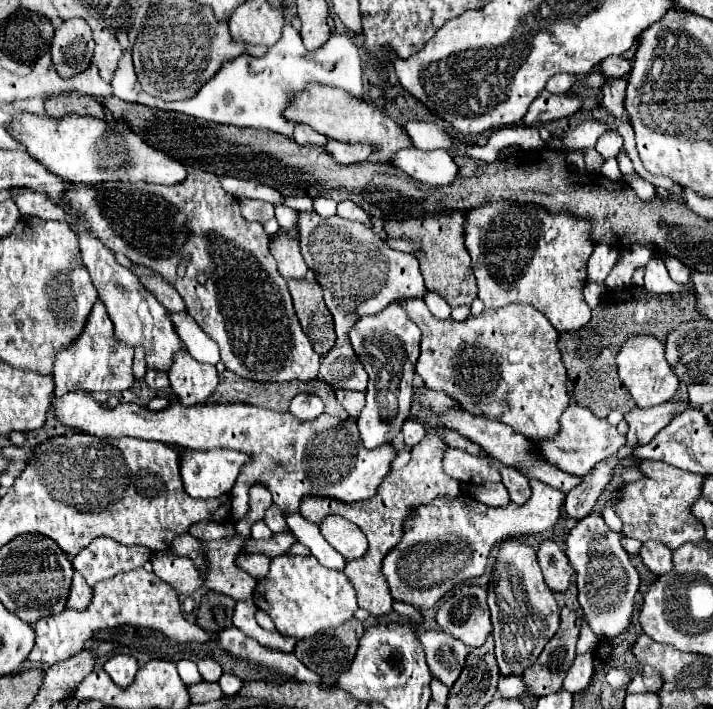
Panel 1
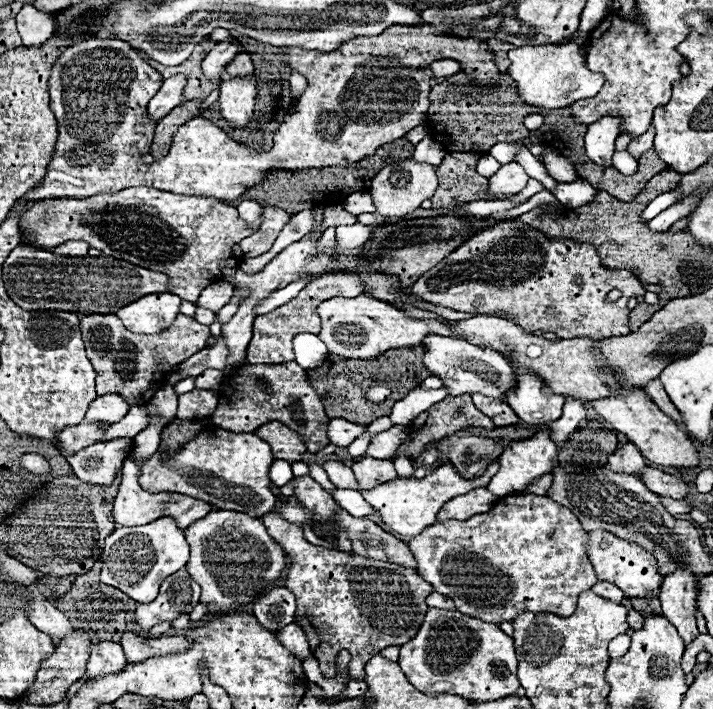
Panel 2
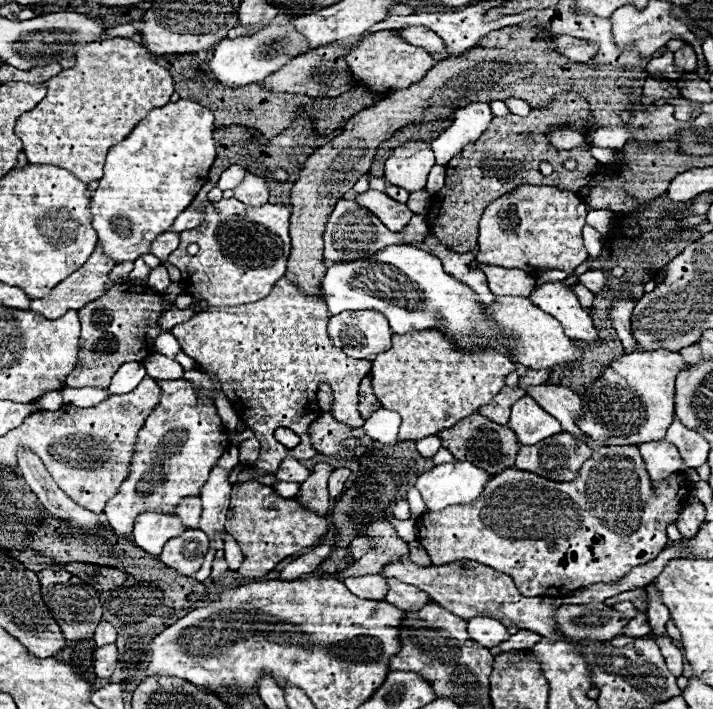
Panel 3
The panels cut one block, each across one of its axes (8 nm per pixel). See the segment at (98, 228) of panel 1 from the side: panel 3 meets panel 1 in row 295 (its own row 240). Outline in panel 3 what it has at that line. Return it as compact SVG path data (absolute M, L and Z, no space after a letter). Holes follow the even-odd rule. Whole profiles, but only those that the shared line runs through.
M222 198L220 202L204 202L204 220L200 226L180 234L180 246L168 256L168 262L182 272L182 288L186 294L192 294L196 302L206 302L206 306L238 306L264 298L276 280L286 272L286 260L290 254L288 238L288 220L290 208L284 204L264 204L264 206L246 206L236 198ZM188 244L198 244L200 250L190 256L186 252Z

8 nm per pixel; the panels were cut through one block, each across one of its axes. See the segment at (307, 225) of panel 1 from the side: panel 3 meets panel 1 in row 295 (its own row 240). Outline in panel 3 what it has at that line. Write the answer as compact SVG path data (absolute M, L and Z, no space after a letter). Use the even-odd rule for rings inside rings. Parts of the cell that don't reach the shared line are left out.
M340 198L338 204L334 206L334 212L330 214L324 230L324 260L328 262L354 262L360 258L370 258L372 254L384 250L386 246L392 244L408 244L408 246L422 246L428 234L428 222L426 216L414 214L408 226L402 232L390 232L368 208L356 204L354 200L344 200Z

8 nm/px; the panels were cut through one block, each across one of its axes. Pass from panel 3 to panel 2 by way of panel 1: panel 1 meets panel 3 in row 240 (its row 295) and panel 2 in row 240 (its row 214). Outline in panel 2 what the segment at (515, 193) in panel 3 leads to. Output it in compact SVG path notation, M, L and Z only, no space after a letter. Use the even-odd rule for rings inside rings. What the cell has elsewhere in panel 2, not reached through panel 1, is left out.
M516 220L512 222L500 222L492 228L486 228L484 232L478 232L470 236L460 248L456 248L452 254L448 254L440 264L436 264L432 270L422 274L416 284L412 286L412 294L420 296L422 300L452 308L458 312L474 312L474 314L492 314L492 312L508 312L516 320L518 326L534 332L554 332L558 338L578 338L588 336L594 340L614 338L630 334L628 328L628 300L636 296L644 296L644 288L640 280L628 272L628 270L614 270L604 268L600 262L600 256L592 244L586 242L574 242L570 238L552 240L544 236L540 230L520 224ZM576 278L582 278L580 284L576 284ZM610 290L620 290L622 298L616 302L608 302L606 296Z

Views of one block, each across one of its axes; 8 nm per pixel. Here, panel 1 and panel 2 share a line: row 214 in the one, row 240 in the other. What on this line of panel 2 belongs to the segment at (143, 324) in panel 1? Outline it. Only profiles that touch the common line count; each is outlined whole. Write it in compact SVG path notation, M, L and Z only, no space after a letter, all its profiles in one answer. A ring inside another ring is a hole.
M78 240L78 242L64 242L64 244L54 248L54 252L60 254L60 256L86 256L88 250L90 250L90 244L82 242L82 240Z

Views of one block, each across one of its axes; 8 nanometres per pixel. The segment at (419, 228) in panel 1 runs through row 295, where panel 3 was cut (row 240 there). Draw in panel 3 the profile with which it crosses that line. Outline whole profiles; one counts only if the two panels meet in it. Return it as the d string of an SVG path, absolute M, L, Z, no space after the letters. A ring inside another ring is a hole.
M568 92L560 94L548 106L532 110L530 116L526 118L516 114L510 114L506 118L494 118L488 130L474 144L466 144L462 152L456 154L456 158L452 158L446 164L446 184L440 192L432 196L430 210L426 214L430 232L438 238L438 242L446 250L458 254L474 252L478 240L478 222L486 206L490 206L496 198L500 198L506 192L512 192L522 184L556 186L562 190L580 192L578 188L584 188L590 182L592 172L595 173L597 170L598 161L590 152L580 147L571 150L554 150L546 138L550 126L568 126L572 130L594 130L588 102L580 94ZM568 158L578 162L576 170L566 170L562 166L564 160ZM542 162L554 166L554 172L550 176L542 176L540 172Z

